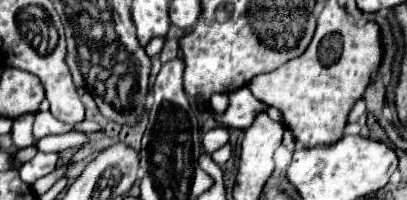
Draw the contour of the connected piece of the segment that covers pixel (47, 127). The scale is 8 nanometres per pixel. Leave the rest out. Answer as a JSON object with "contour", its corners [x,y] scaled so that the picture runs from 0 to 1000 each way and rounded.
{"contour":[[[91,560],[86,570],[86,620],[81,620],[81,680],[86,680],[86,700],[96,700],[96,690],[106,690],[115,670],[150,670],[150,660],[170,660],[170,650],[179,650],[174,620],[145,610],[120,560]]]}

